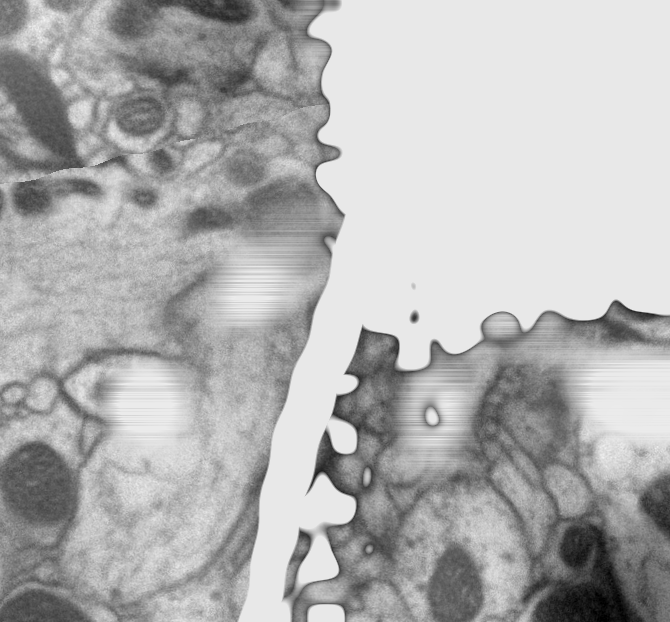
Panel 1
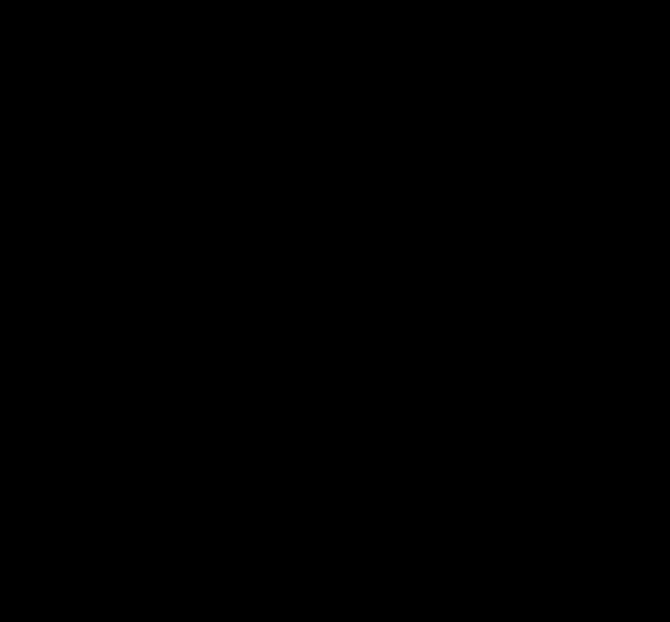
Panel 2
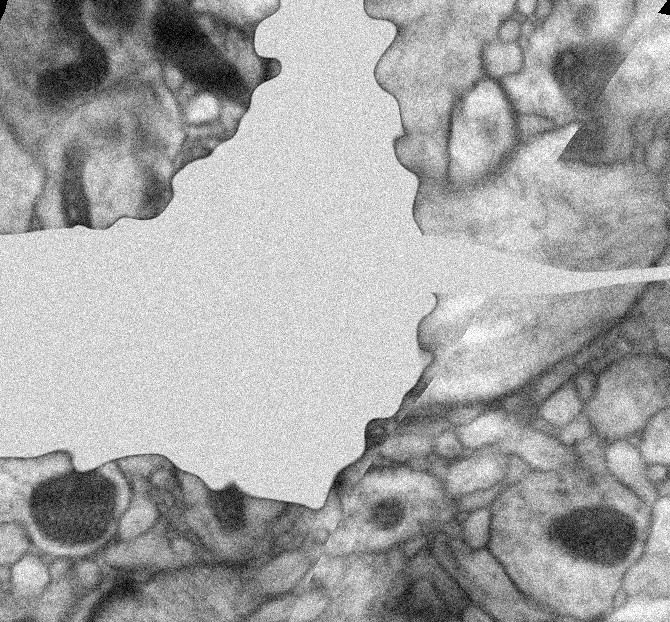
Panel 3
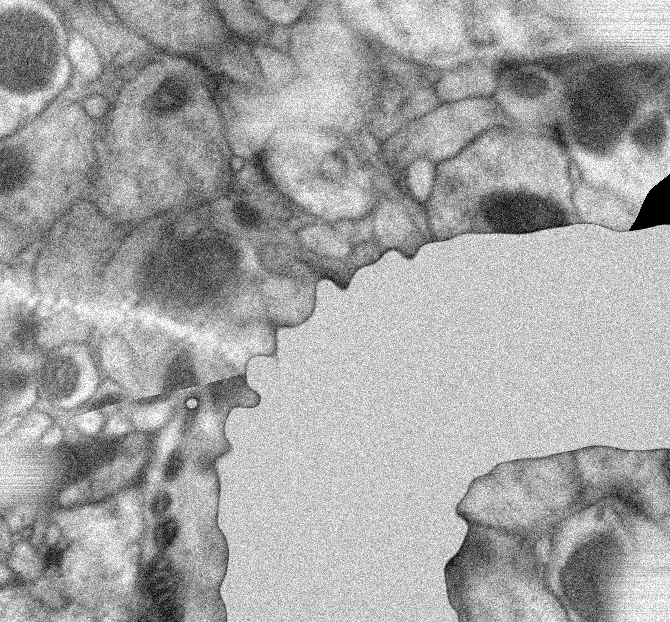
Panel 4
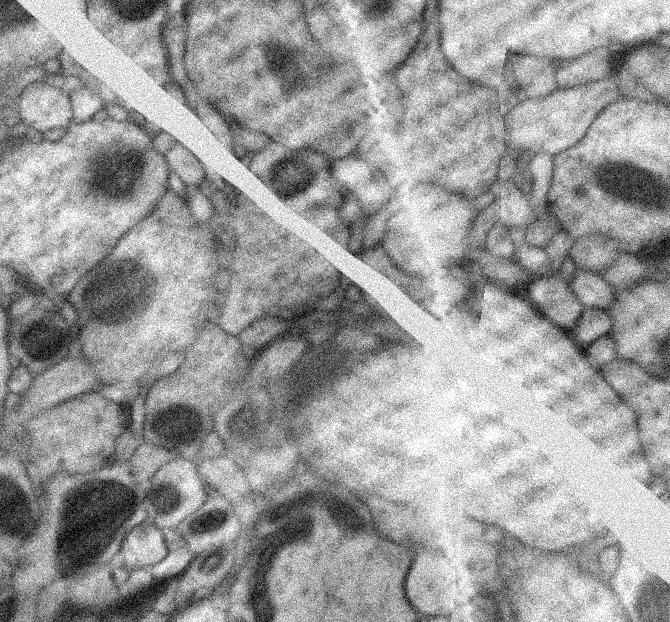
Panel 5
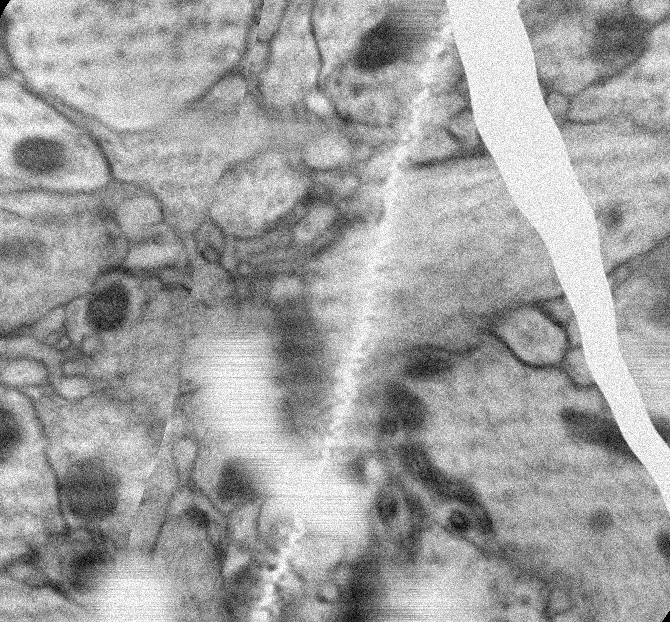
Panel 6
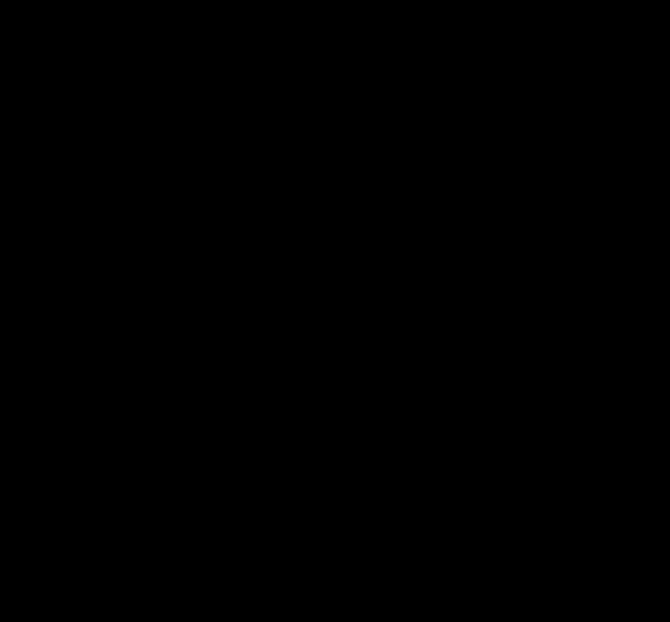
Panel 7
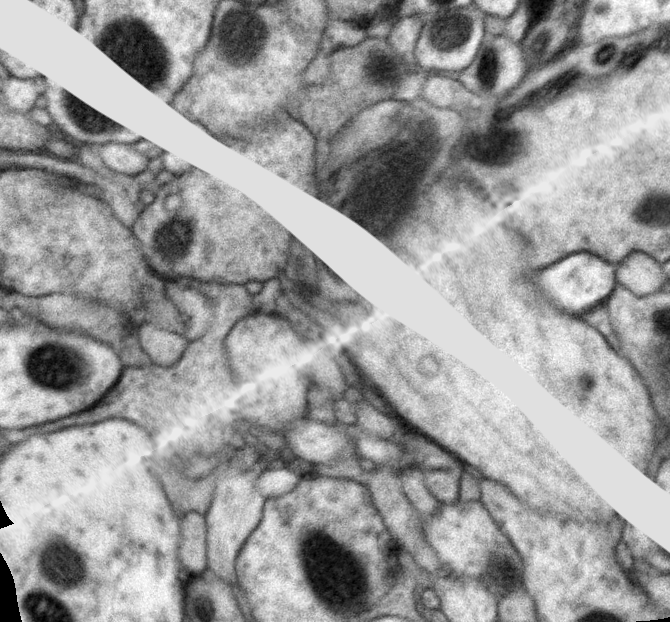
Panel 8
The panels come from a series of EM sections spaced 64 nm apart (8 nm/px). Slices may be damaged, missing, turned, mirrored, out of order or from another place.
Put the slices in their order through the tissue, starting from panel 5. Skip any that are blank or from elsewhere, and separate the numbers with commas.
5, 6, 8, 4, 3, 1

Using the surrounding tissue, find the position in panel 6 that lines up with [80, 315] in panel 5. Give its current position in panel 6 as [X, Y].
[91, 530]

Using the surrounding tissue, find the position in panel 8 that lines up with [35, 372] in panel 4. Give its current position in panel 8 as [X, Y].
[438, 11]

